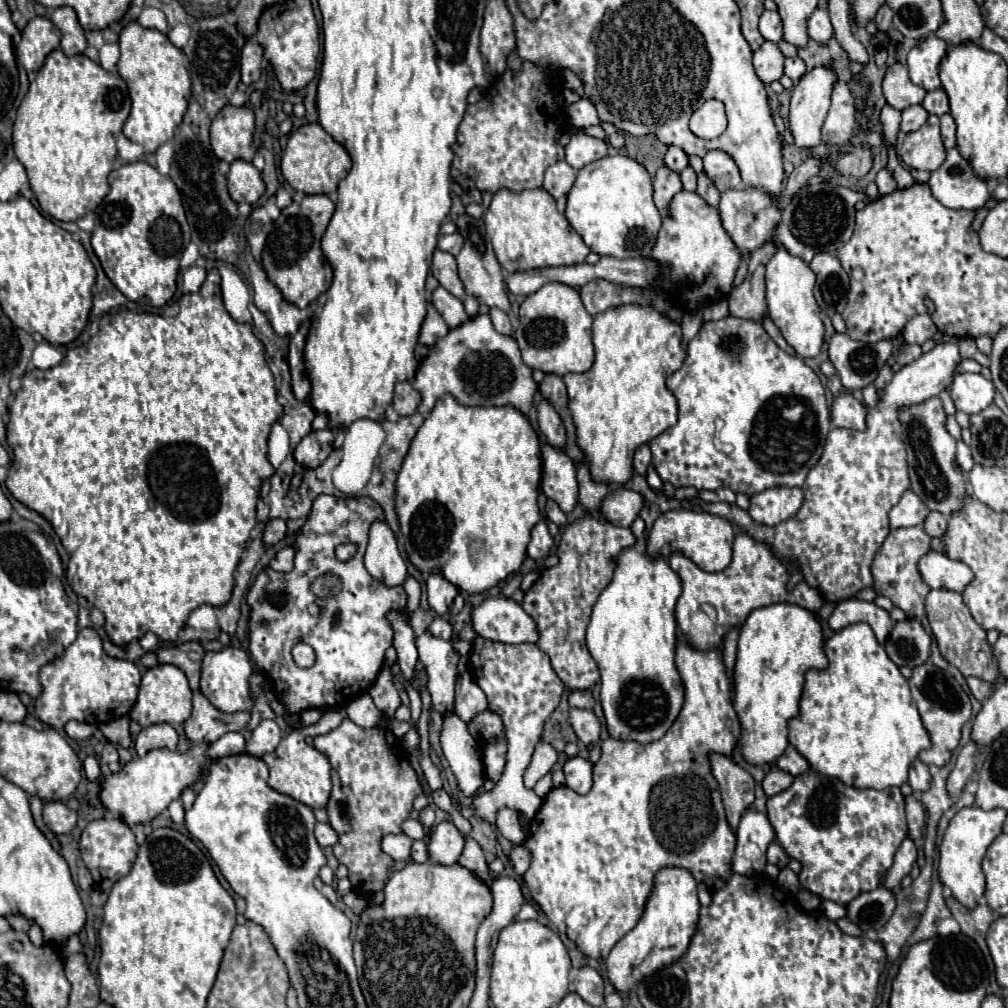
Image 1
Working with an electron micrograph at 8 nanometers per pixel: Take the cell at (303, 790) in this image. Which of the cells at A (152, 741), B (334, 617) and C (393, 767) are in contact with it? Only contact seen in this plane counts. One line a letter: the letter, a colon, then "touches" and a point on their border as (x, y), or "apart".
A: apart
B: touches (333, 707)
C: touches (330, 771)

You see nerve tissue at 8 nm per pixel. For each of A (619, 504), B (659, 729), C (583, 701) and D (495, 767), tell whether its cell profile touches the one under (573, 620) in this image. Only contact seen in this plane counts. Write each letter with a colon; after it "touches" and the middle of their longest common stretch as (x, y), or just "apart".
A: touches (613, 524)
B: touches (597, 599)
C: touches (581, 689)
D: apart

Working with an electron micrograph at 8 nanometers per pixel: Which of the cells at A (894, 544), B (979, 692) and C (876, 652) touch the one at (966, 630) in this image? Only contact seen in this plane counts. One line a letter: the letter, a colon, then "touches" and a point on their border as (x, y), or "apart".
A: touches (924, 601)
B: touches (980, 678)
C: apart

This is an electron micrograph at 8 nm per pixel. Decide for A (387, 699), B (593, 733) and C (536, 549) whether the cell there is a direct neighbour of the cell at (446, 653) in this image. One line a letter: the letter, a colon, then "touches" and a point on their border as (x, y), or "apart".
A: apart
B: apart
C: apart

